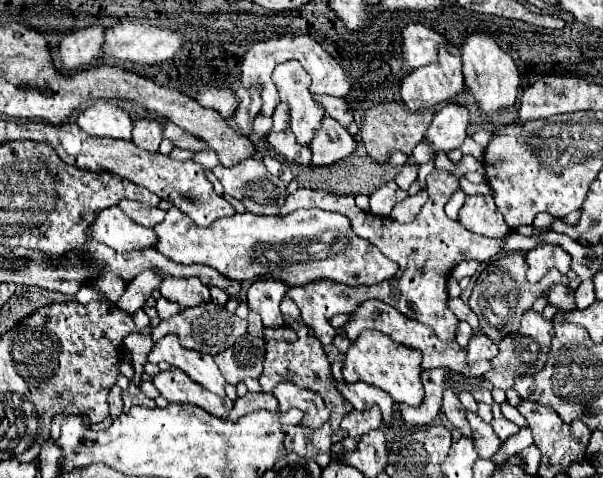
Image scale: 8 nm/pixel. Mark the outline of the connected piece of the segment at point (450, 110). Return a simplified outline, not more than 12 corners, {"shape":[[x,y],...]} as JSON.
{"shape":[[446,103],[426,139],[432,151],[458,149],[470,125],[470,109]]}

